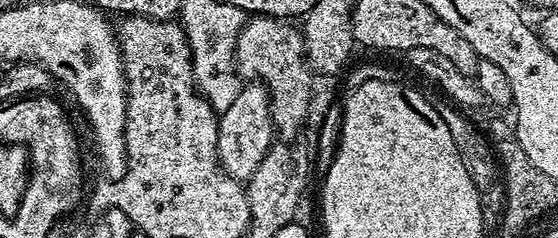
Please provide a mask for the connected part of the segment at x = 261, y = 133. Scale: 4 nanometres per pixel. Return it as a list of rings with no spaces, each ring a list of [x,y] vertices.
[[[245,84],[240,90],[238,99],[234,99],[234,103],[230,103],[230,107],[219,114],[218,120],[220,127],[216,151],[220,155],[223,172],[241,183],[247,182],[248,178],[254,175],[254,171],[266,155],[266,151],[274,144],[272,98],[268,95],[267,84]]]

